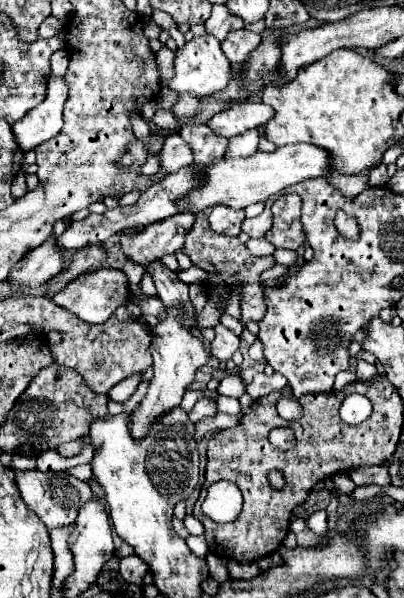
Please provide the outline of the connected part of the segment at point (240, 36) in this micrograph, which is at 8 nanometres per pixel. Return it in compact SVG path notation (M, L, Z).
M241 28L241 30L231 30L229 36L225 38L225 42L221 44L221 50L225 52L225 56L229 58L231 64L241 64L245 60L245 56L257 48L257 44L261 42L261 36Z

